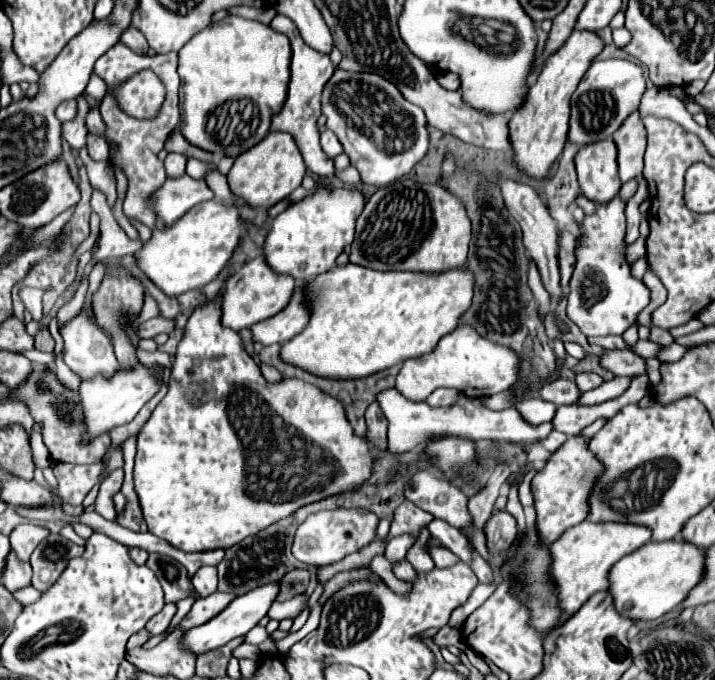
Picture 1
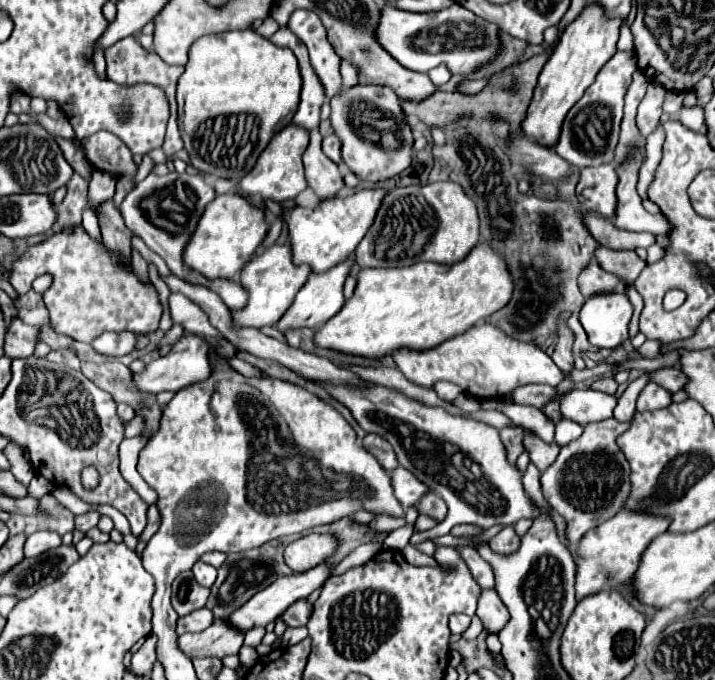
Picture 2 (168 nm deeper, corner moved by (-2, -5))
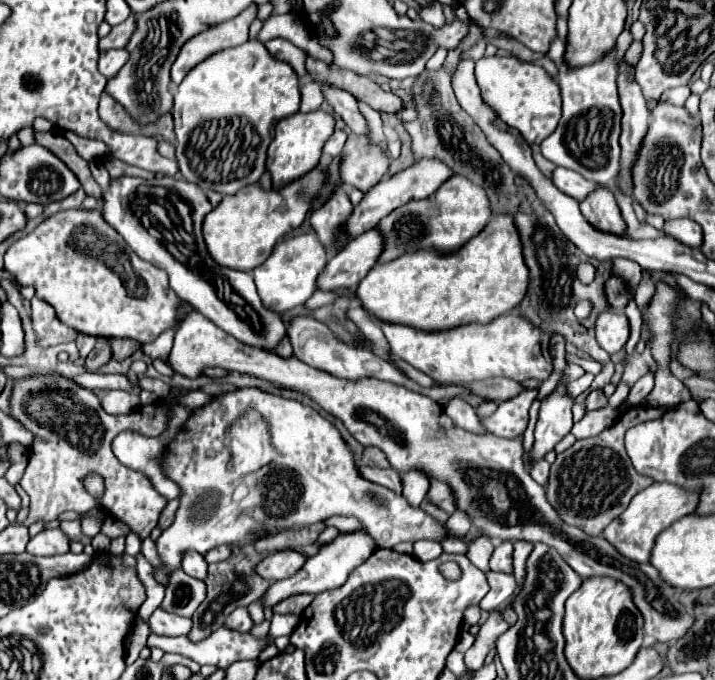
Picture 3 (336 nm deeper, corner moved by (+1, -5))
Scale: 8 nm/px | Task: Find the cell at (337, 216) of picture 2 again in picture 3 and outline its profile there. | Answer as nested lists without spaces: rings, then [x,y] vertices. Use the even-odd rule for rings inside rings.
[[[421,159],[417,163],[413,163],[411,167],[391,175],[389,179],[383,179],[379,185],[375,185],[369,193],[365,193],[363,201],[353,209],[353,215],[349,217],[345,229],[351,237],[357,237],[359,233],[365,233],[367,229],[373,229],[383,217],[387,217],[389,213],[393,213],[395,209],[403,207],[409,201],[419,201],[419,199],[427,199],[431,193],[435,193],[449,177],[453,177],[453,169],[449,169],[443,161],[437,159]]]

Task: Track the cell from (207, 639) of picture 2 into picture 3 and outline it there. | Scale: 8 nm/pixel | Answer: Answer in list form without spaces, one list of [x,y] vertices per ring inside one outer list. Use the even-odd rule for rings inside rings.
[[[239,607],[239,609],[235,609],[235,611],[233,611],[233,613],[227,617],[225,625],[231,625],[231,629],[251,631],[255,623],[253,623],[253,619],[251,619],[251,615],[249,615],[247,607]]]

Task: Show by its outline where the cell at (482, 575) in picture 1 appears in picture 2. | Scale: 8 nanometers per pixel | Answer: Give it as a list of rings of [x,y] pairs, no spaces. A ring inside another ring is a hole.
[[[484,589],[480,599],[478,599],[478,611],[476,615],[480,617],[484,629],[488,633],[498,633],[506,621],[510,619],[506,605],[502,603],[502,599],[498,597],[496,589]]]

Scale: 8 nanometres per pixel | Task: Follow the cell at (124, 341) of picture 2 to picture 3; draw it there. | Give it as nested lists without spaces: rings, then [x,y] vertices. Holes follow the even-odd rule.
[[[99,339],[95,349],[89,353],[89,357],[85,359],[85,367],[89,371],[97,371],[101,365],[105,365],[111,359],[111,347],[105,339]]]

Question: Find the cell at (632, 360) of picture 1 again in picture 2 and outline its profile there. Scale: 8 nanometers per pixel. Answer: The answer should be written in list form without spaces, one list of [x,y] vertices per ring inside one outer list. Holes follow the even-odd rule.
[[[664,367],[664,369],[656,369],[650,373],[650,381],[654,381],[656,385],[668,389],[668,391],[680,391],[682,385],[686,383],[686,377],[682,377],[682,373],[676,367]]]

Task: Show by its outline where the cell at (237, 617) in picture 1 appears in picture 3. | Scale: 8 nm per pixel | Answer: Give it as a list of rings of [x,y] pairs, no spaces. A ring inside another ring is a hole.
[[[359,529],[353,533],[339,533],[331,543],[323,545],[313,557],[309,557],[295,575],[269,585],[269,589],[265,593],[265,607],[273,607],[275,603],[279,603],[291,595],[297,595],[297,593],[317,595],[317,593],[323,593],[329,589],[337,589],[339,585],[343,585],[347,581],[347,577],[351,575],[353,569],[357,569],[361,563],[365,563],[371,557],[371,553],[375,549],[377,549],[377,543],[375,543],[375,539],[371,539],[371,535],[365,529]]]

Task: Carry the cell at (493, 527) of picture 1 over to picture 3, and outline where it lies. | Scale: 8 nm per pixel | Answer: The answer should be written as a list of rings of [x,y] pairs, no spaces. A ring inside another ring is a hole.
[[[509,541],[499,543],[491,555],[491,571],[513,573],[513,545]]]

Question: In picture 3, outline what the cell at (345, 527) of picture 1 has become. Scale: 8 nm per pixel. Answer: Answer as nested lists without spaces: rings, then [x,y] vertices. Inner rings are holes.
[[[277,551],[259,561],[255,565],[255,573],[265,581],[275,583],[279,579],[287,579],[293,573],[297,573],[303,567],[303,561],[305,557],[297,551]]]

